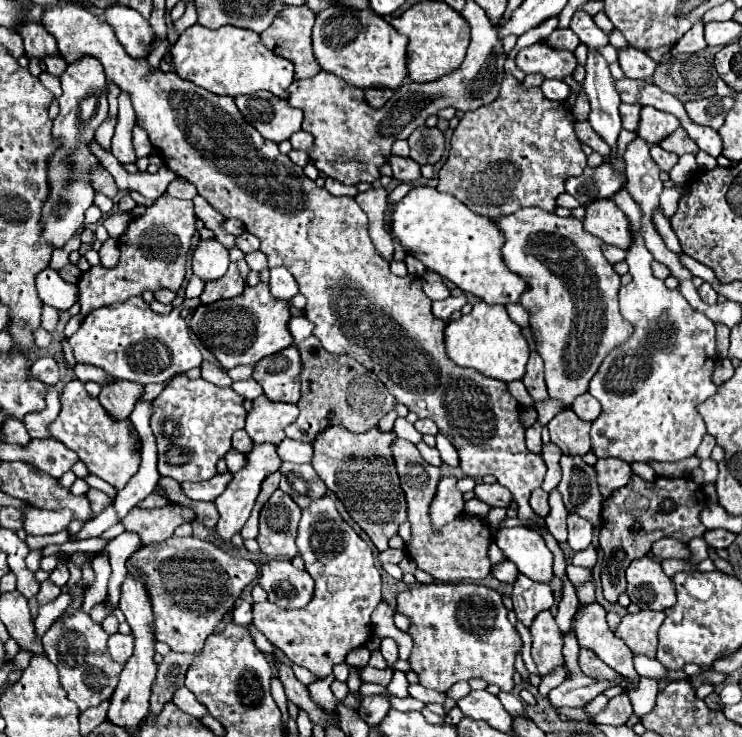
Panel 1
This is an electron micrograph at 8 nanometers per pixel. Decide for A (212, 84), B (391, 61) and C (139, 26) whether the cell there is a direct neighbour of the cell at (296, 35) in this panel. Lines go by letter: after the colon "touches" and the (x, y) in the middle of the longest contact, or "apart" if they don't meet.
A: touches (278, 54)
B: touches (312, 44)
C: apart

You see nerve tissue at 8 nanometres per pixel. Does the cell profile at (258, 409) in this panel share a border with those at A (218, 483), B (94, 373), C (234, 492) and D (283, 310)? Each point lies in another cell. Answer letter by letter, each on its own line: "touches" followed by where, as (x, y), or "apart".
A: apart
B: apart
C: touches (266, 442)
D: apart

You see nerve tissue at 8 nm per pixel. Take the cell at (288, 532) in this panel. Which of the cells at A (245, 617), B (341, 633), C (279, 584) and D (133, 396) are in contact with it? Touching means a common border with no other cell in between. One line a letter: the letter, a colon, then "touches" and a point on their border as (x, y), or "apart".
A: apart
B: touches (296, 532)
C: touches (277, 559)
D: apart

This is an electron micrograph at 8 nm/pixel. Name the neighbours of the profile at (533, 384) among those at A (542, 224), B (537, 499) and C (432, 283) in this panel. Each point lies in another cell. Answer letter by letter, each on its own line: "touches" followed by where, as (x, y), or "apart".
A: touches (544, 373)
B: apart
C: apart

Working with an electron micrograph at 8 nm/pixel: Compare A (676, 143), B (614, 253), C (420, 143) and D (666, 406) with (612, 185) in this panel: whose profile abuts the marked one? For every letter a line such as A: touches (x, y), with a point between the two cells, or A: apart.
A: apart
B: apart
C: apart
D: touches (617, 191)

